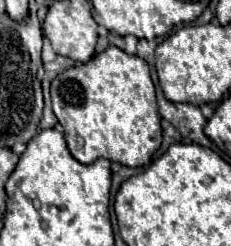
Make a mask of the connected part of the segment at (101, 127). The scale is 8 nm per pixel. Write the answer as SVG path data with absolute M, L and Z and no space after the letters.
M109 45L109 49L95 53L87 63L73 65L59 73L51 81L51 103L53 113L63 127L67 147L79 163L93 163L103 157L127 167L143 167L149 165L153 153L161 145L161 115L157 111L155 85L151 81L149 65L141 57L129 55L119 47Z

